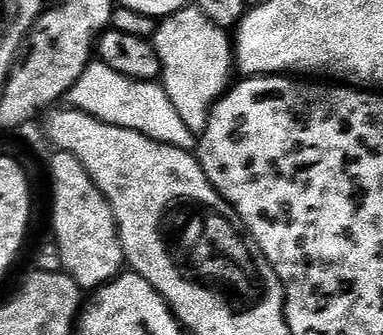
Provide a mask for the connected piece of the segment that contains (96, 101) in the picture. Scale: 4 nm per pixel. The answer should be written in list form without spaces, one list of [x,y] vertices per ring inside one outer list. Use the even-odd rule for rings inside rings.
[[[101,62],[90,63],[84,75],[67,93],[66,101],[71,108],[92,118],[126,130],[134,130],[153,141],[180,147],[182,150],[193,150],[197,146],[196,135],[184,123],[161,84],[124,76]]]

